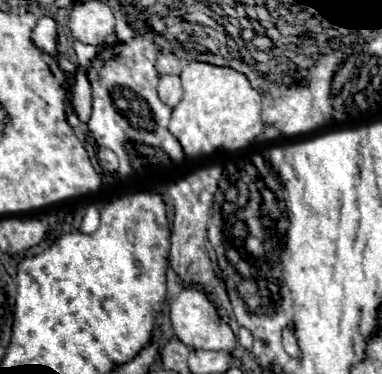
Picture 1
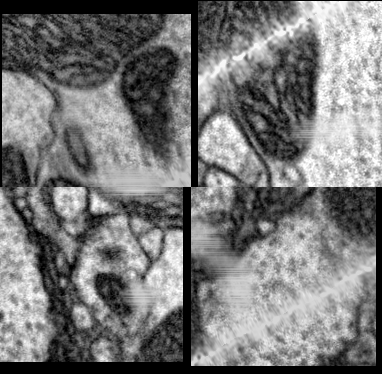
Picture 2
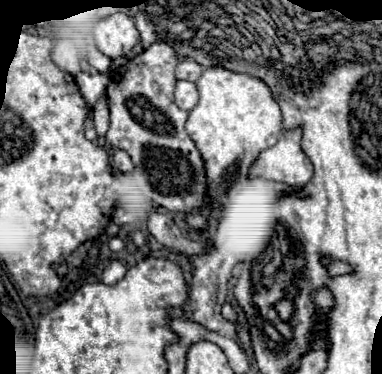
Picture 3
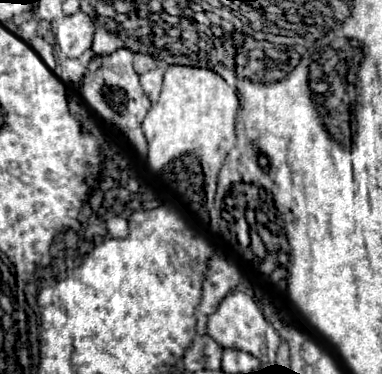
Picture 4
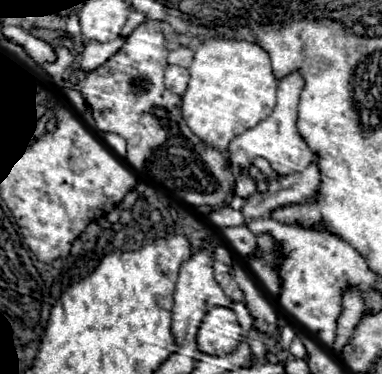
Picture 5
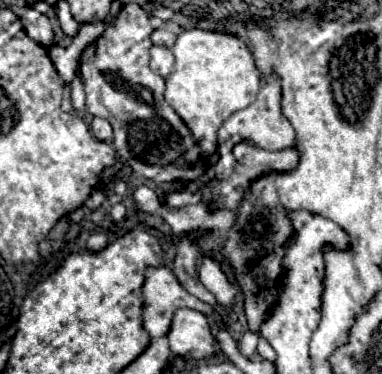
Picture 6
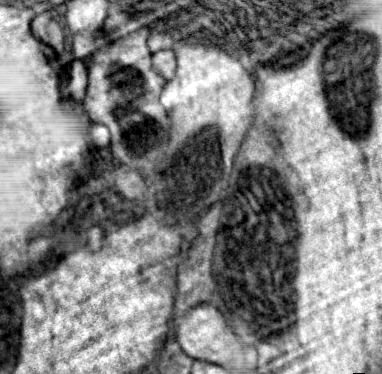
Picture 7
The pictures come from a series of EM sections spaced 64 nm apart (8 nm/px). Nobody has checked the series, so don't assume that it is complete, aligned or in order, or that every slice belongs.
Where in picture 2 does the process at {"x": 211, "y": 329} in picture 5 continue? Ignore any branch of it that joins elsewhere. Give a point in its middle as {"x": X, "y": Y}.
{"x": 223, "y": 144}

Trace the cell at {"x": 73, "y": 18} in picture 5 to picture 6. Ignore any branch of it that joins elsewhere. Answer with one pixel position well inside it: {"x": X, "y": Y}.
{"x": 71, "y": 27}

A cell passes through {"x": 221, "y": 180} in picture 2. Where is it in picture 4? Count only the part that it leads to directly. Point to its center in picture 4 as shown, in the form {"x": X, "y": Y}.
{"x": 235, "y": 362}

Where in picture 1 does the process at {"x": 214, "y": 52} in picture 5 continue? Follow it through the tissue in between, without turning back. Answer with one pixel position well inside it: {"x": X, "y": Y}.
{"x": 217, "y": 118}

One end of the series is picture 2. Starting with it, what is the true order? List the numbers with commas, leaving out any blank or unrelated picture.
2, 4, 7, 1, 3, 6, 5

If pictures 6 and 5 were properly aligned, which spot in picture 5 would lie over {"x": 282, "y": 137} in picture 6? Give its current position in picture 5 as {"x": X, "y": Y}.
{"x": 296, "y": 158}

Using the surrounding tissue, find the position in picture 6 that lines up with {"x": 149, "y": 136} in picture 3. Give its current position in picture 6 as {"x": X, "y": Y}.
{"x": 126, "y": 105}

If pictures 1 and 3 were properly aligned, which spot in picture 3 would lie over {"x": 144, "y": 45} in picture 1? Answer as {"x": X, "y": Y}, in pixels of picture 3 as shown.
{"x": 164, "y": 56}

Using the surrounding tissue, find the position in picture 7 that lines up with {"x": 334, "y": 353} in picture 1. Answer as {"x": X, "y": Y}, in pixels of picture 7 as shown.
{"x": 338, "y": 367}

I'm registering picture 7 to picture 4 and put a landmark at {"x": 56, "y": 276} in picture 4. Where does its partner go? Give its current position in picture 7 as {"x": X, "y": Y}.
{"x": 34, "y": 274}

